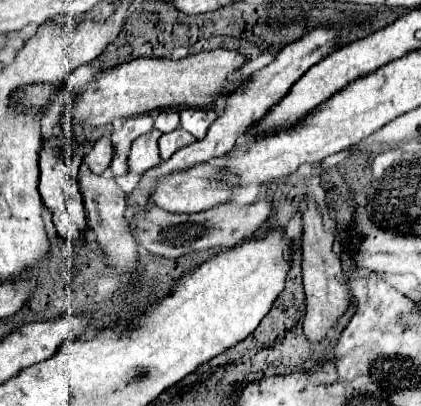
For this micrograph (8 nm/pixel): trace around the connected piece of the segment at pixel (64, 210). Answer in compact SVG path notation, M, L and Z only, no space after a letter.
M46 136L44 148L40 152L40 164L38 164L40 166L40 196L52 212L52 222L54 222L58 234L72 242L82 240L82 232L86 230L84 206L82 206L80 188L78 188L78 168L82 164L78 146L80 144L74 138L70 140L66 136Z

